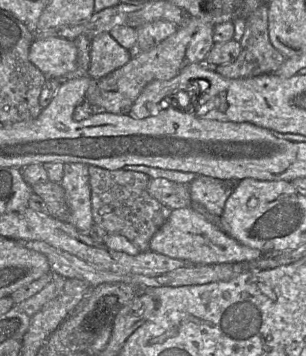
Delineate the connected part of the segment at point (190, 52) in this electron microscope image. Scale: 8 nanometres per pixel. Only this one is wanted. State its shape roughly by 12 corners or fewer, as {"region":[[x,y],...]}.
{"region":[[214,25],[175,34],[98,80],[97,111],[127,115],[143,89],[206,64]]}

